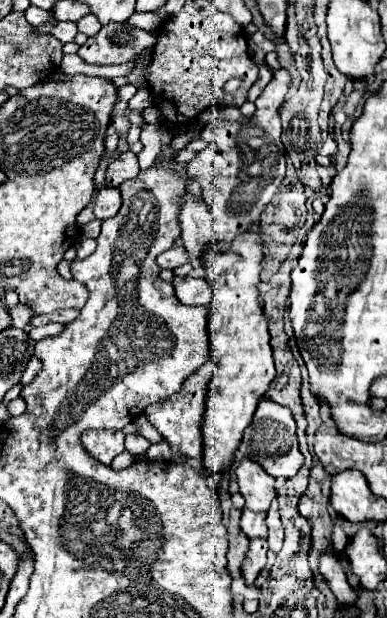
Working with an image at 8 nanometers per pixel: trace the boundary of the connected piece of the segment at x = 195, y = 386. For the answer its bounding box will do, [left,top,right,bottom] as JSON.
[144,360,216,458]

